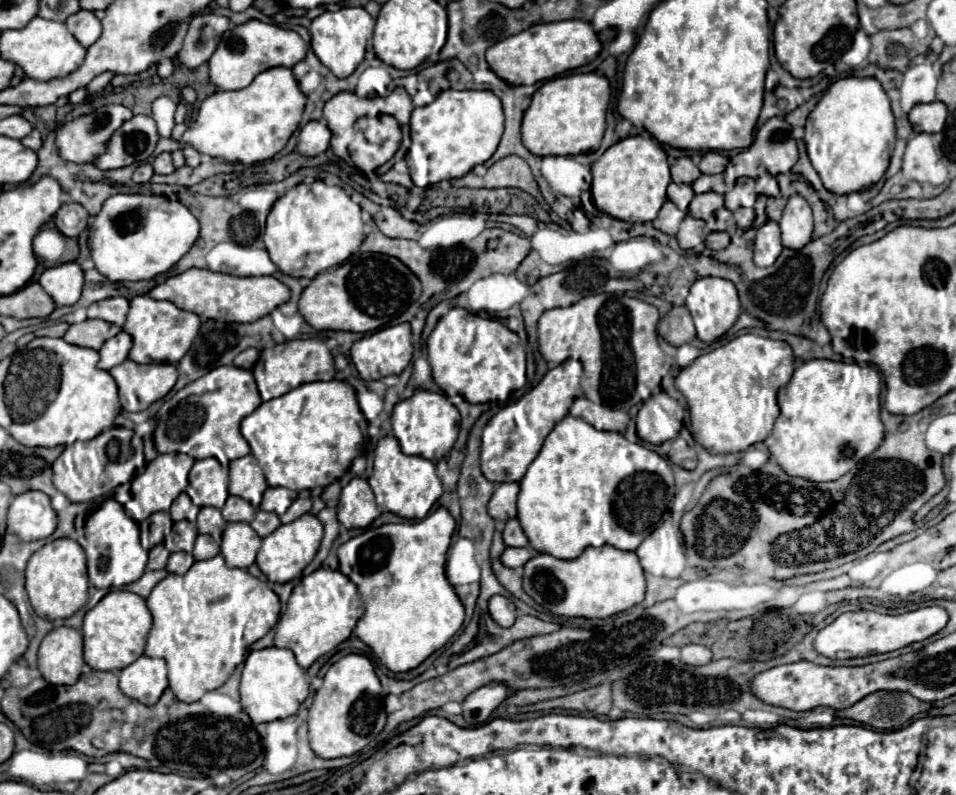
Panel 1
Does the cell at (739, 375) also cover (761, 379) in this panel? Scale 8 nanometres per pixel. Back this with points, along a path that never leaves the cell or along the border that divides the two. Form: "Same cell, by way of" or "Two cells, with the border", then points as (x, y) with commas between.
Same cell, by way of (756, 382)

